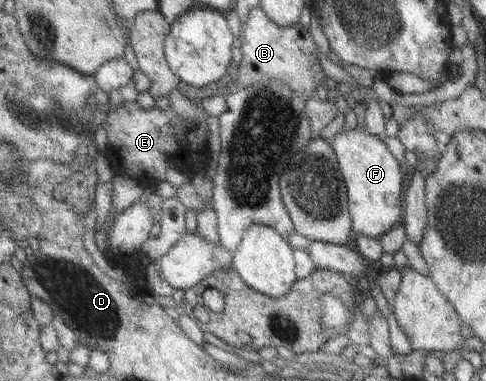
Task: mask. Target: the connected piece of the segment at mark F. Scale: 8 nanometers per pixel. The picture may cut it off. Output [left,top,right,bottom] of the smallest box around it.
[329,127,402,239]

